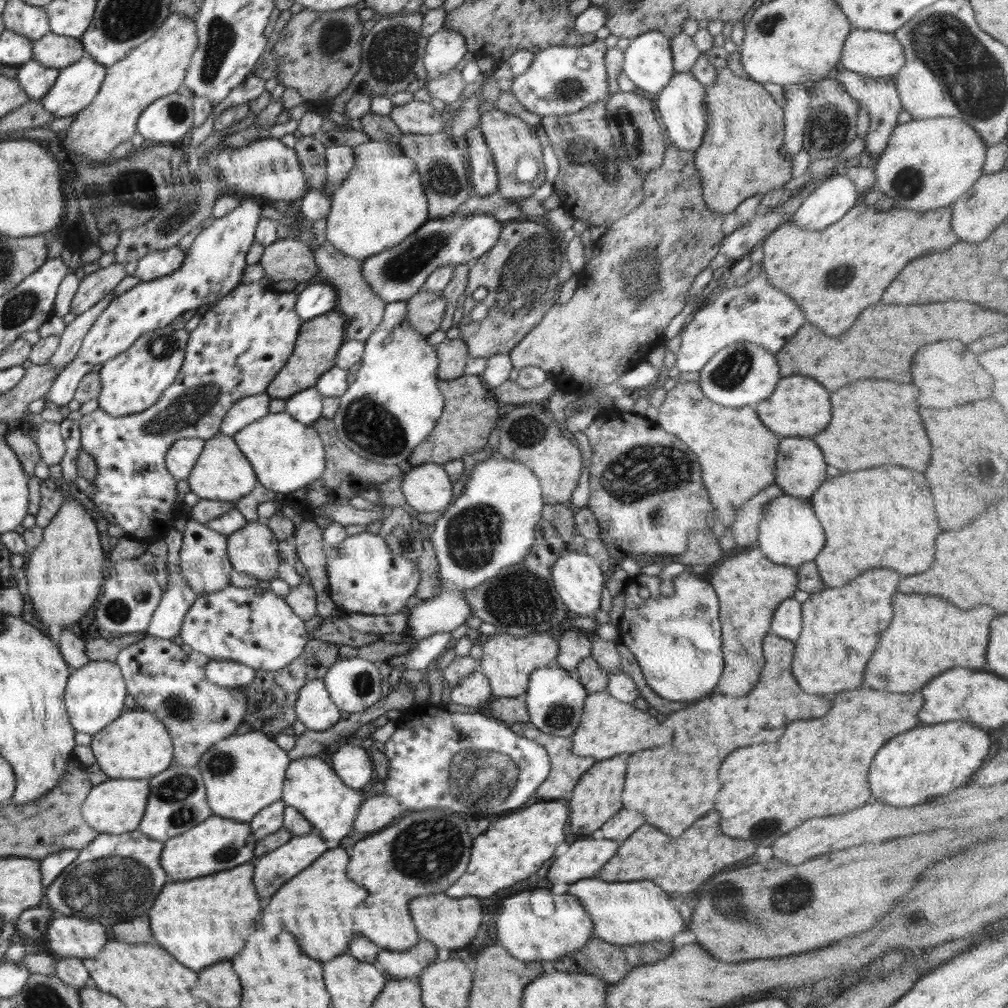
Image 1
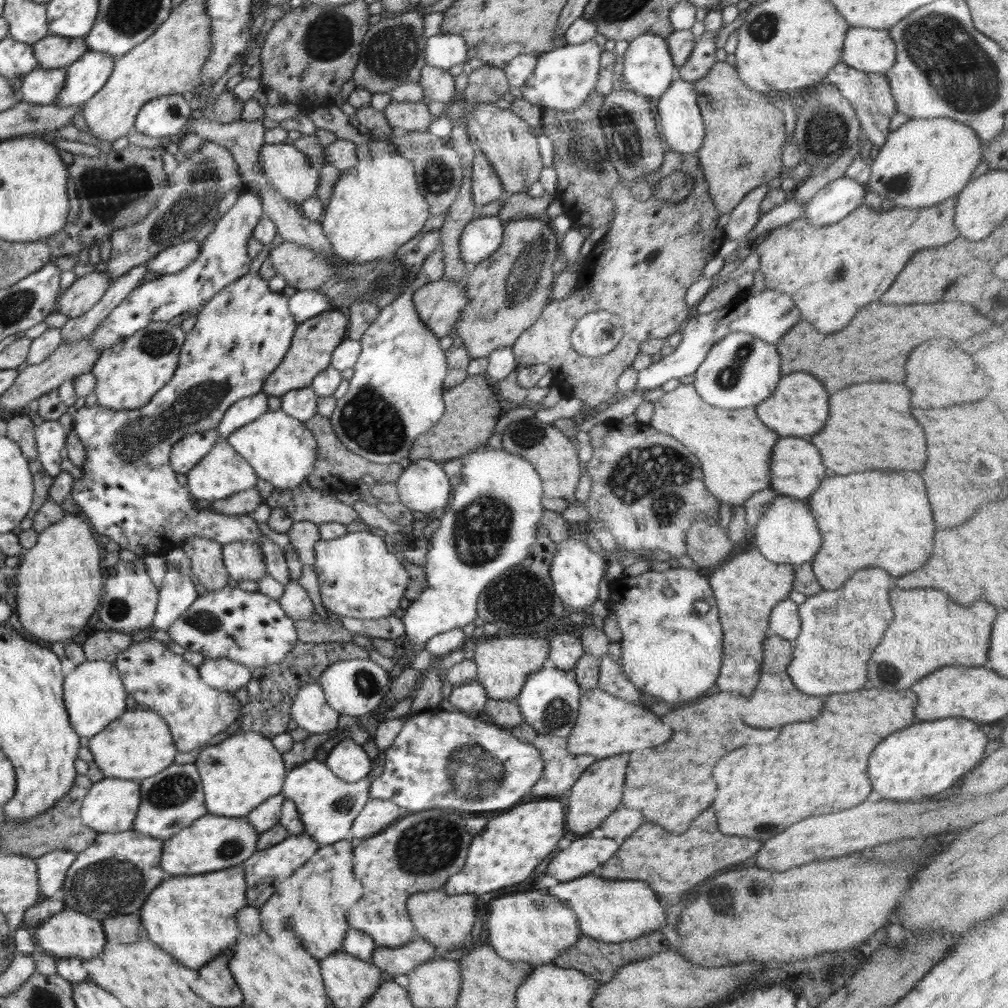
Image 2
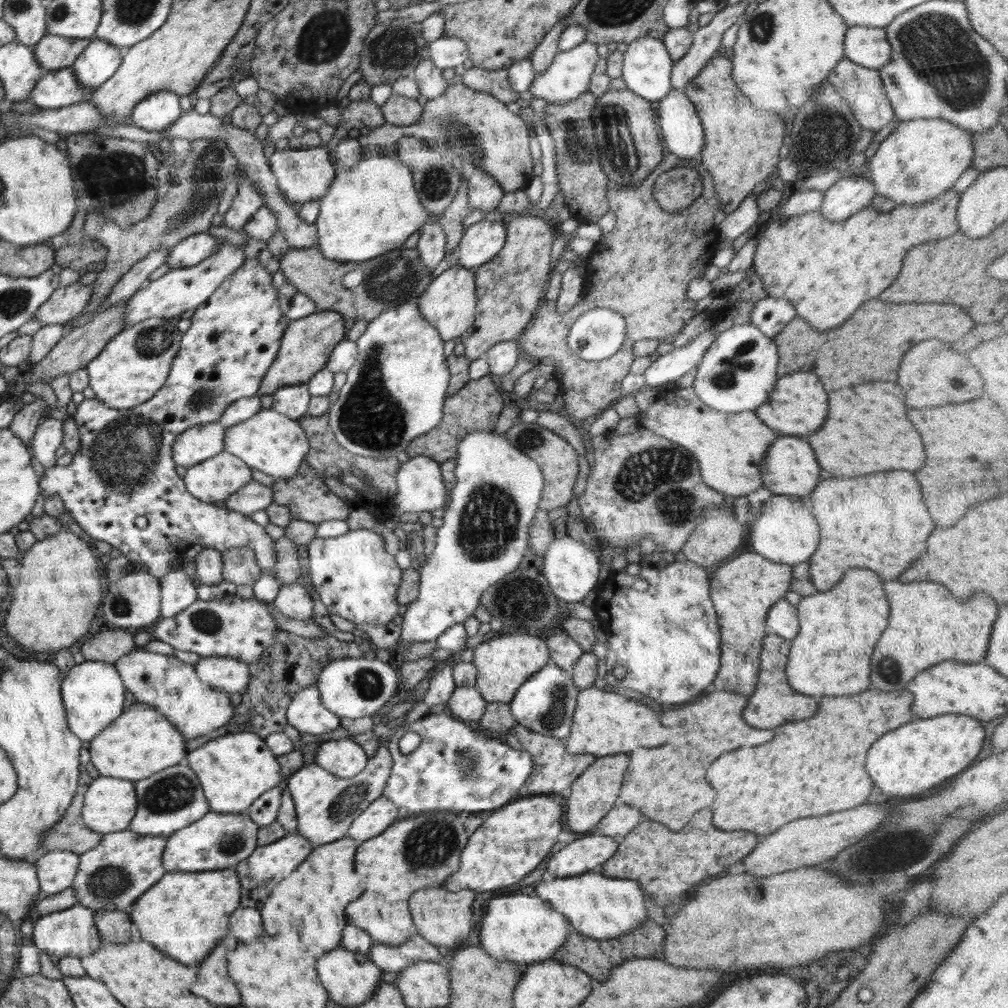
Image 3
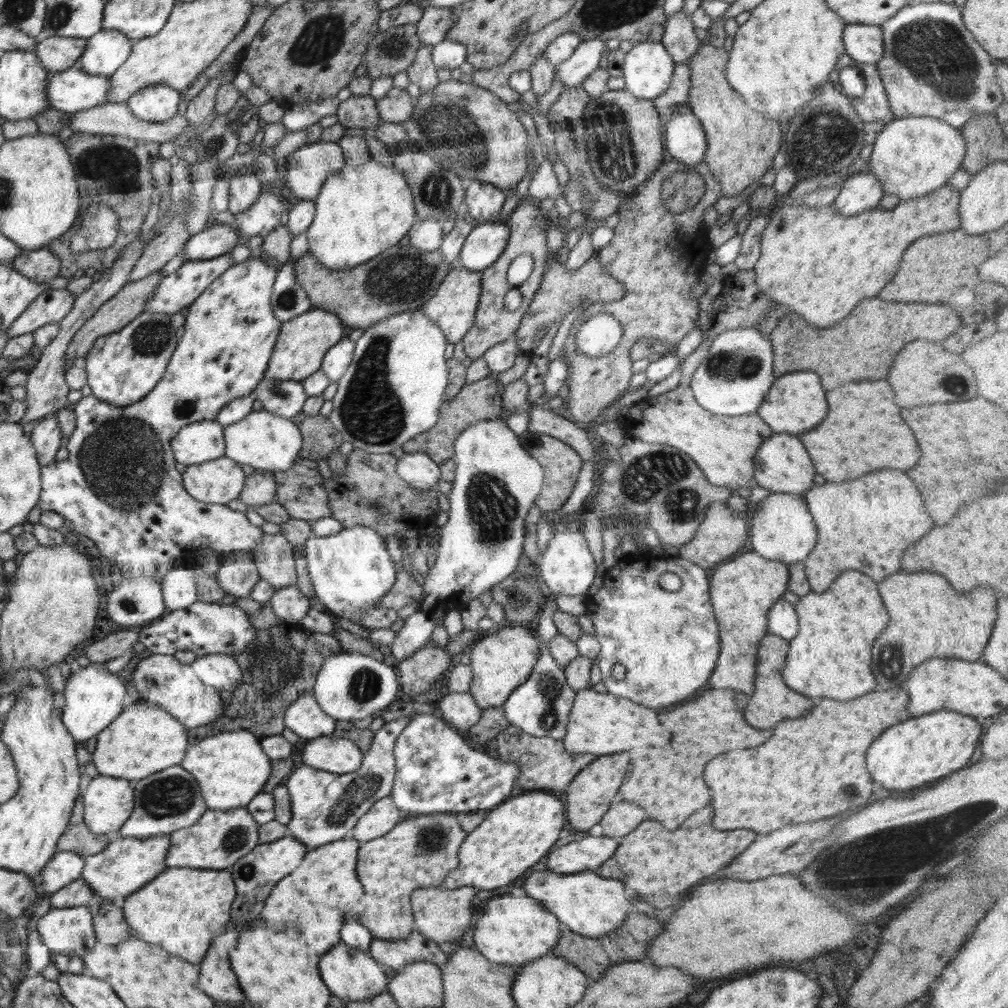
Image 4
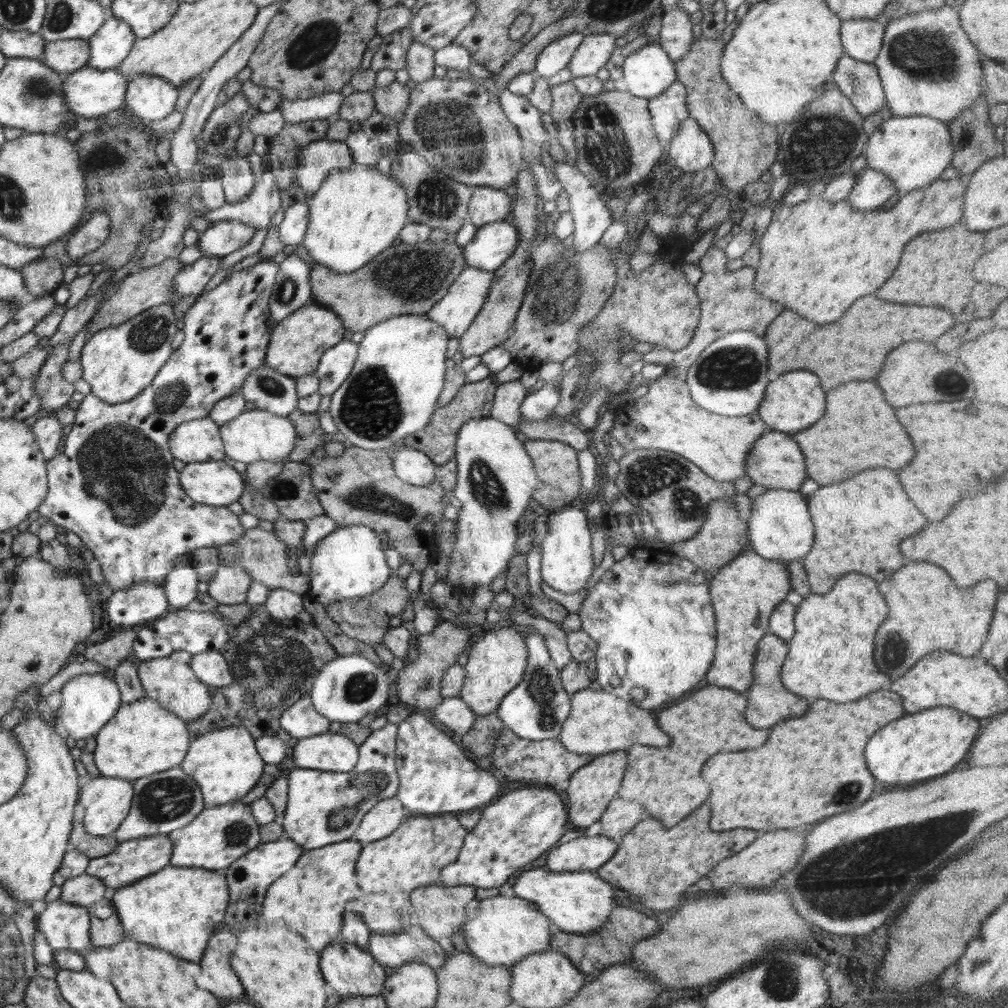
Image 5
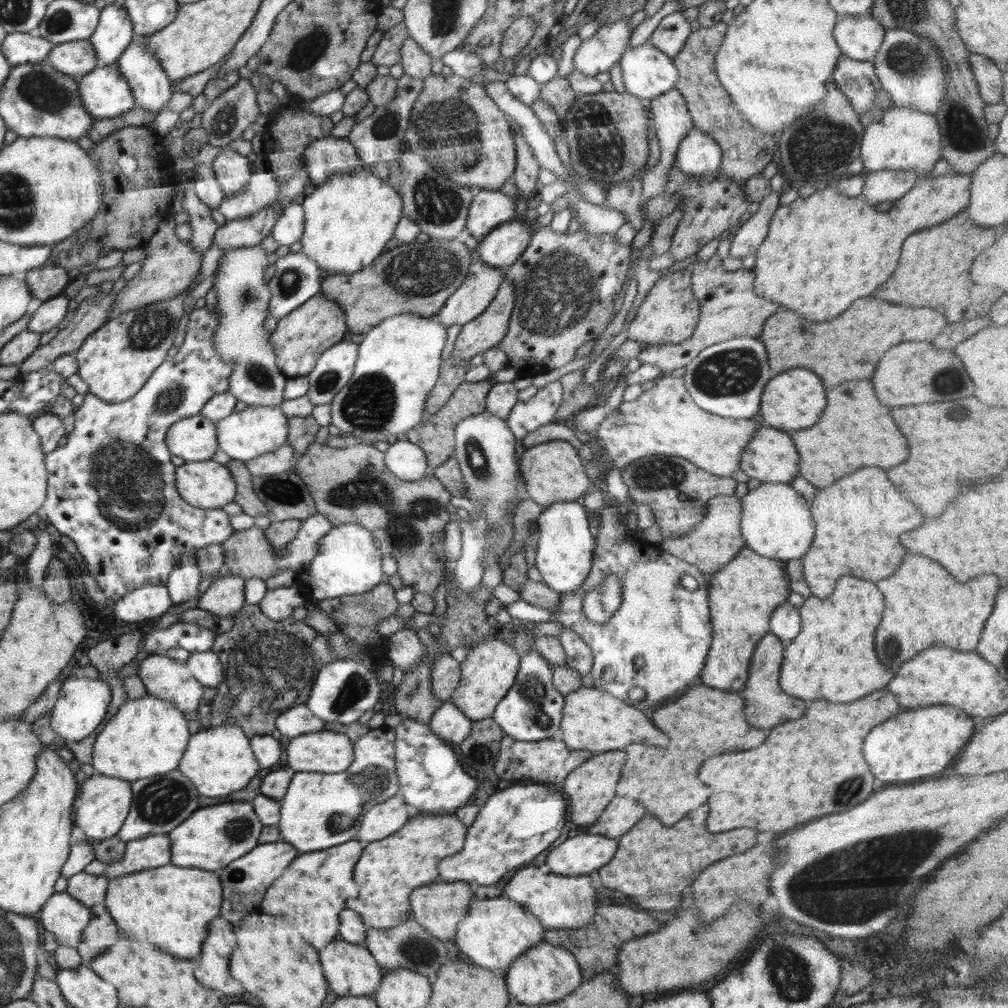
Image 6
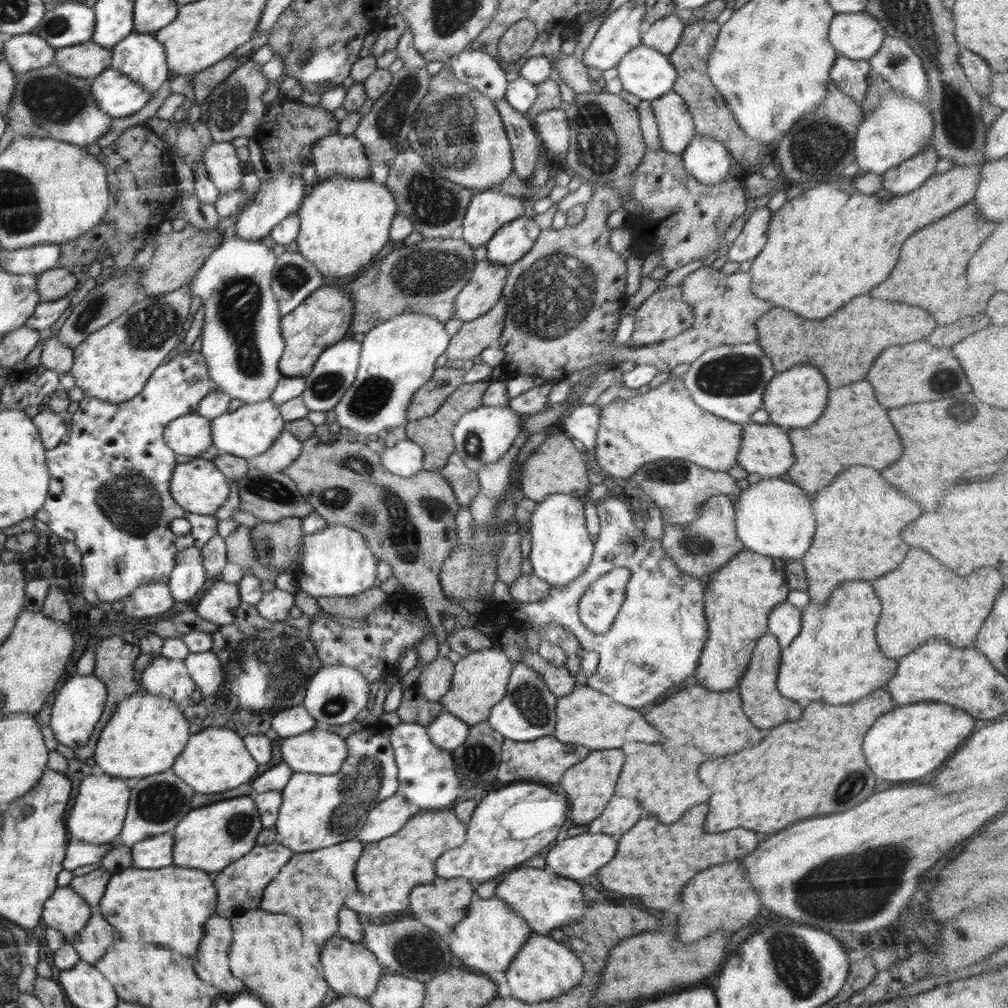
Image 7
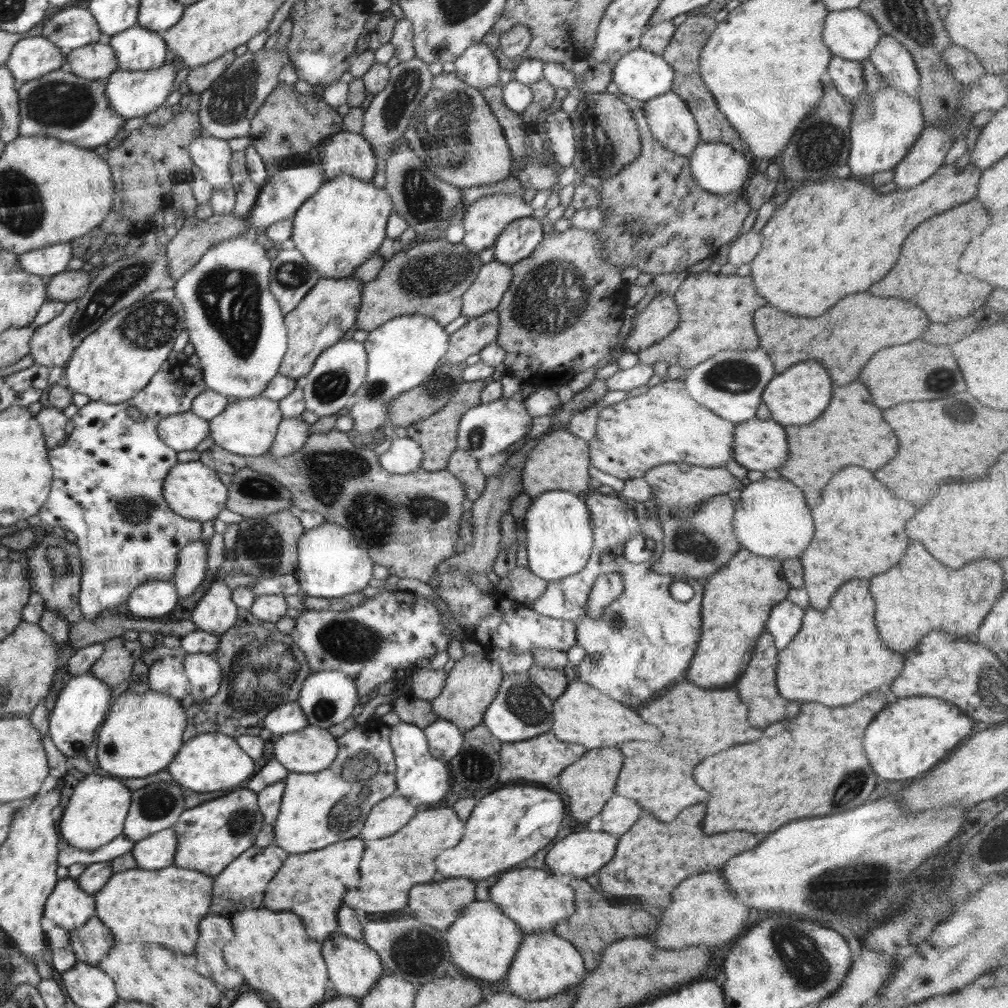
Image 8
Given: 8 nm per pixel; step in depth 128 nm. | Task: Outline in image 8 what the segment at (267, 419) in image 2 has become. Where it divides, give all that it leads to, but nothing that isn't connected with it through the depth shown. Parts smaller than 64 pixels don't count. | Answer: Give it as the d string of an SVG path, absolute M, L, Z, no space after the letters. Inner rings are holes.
M261 396L239 399L238 402L224 409L224 412L209 420L209 434L218 446L228 452L245 457L257 457L269 452L282 419L279 402L276 400L269 400Z

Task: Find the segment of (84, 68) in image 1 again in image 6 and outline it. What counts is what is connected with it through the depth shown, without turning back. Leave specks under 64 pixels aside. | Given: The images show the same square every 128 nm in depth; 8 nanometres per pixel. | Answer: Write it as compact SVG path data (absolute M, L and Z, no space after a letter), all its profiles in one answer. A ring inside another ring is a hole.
M118 3L106 5L102 10L102 16L99 18L99 26L88 40L94 47L98 60L98 66L114 65L122 56L123 52L130 46L136 38L134 26L127 10Z

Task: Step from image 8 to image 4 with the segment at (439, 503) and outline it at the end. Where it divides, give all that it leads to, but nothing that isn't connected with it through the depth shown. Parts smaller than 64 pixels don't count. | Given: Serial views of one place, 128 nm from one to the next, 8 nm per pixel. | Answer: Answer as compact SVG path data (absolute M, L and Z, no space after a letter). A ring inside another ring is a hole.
M300 411L291 421L300 429L303 445L298 453L300 458L312 461L326 460L332 450L338 450L343 443L334 425L328 417L322 417L320 413L316 416L308 416ZM354 449L348 456L348 466L340 476L333 475L330 480L323 481L324 490L328 493L328 506L331 517L335 518L342 526L367 526L375 530L380 536L404 540L411 530L424 530L428 520L434 519L439 508L439 486L436 484L430 490L417 491L407 482L404 482L396 473L397 458L390 453L368 454L360 449Z

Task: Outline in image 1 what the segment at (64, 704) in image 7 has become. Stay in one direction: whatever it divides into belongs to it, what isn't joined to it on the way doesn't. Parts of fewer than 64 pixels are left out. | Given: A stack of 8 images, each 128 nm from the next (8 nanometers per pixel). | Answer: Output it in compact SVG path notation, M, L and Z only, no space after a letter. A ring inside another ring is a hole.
M90 661L77 668L67 682L67 713L70 715L71 725L86 734L99 733L125 712L126 687L126 680L119 666L110 661Z

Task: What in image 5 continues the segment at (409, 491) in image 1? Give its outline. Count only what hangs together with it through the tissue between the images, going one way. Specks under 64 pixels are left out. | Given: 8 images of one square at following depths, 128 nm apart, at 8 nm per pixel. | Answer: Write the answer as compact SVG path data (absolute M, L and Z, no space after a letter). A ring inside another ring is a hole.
M402 444L391 456L396 476L413 485L425 485L435 480L436 468L424 452Z

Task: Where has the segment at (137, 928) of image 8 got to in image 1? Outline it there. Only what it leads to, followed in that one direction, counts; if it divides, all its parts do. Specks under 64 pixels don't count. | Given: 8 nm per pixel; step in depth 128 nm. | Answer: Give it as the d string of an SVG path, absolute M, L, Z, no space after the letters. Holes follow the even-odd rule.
M248 862L204 878L166 884L147 913L152 936L160 946L166 944L164 950L178 962L196 972L236 956L248 934L256 930L252 922L260 914L260 898L252 886L253 875L254 865Z

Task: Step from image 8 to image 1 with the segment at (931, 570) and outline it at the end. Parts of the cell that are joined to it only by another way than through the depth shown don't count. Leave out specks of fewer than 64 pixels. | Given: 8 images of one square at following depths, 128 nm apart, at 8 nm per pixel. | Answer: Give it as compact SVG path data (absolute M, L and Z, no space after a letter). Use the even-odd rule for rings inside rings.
M896 594L892 598L894 618L882 634L864 672L864 688L888 692L914 692L945 670L962 667L982 670L990 640L990 622L996 618L992 606L960 610L930 594Z

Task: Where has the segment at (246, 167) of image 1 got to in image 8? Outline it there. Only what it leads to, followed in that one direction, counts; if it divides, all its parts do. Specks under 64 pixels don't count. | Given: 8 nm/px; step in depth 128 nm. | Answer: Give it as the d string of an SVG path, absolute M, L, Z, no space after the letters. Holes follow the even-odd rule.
M343 130L323 141L318 148L326 180L342 175L373 180L378 160L372 145L361 134Z

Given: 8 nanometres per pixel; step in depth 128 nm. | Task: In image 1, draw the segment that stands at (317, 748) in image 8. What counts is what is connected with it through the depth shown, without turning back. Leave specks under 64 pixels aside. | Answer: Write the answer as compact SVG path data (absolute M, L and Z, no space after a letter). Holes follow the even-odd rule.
M345 745L334 754L328 754L327 758L346 786L360 790L370 782L374 765L370 753L363 747Z

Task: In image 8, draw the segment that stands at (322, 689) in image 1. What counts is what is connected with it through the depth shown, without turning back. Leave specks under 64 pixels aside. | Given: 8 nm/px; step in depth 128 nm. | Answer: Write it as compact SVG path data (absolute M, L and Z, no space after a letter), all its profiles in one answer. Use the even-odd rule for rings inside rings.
M297 701L285 702L264 717L264 728L272 734L290 734L308 725L308 719Z

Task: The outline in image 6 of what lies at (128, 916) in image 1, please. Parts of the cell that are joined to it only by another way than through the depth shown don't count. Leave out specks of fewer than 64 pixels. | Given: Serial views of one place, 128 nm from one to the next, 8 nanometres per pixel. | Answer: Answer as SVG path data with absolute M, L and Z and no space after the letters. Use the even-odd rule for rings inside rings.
M152 835L127 843L124 856L114 862L94 860L84 873L105 876L108 879L123 877L140 870L159 869L171 862L171 842L167 835Z

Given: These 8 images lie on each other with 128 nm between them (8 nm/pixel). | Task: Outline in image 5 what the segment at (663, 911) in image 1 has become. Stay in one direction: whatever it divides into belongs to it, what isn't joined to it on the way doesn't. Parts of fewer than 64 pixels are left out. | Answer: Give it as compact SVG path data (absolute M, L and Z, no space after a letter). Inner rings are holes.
M534 868L517 876L516 897L532 901L551 922L554 929L569 933L587 933L600 928L616 906L614 888L592 871L552 873L548 868Z

